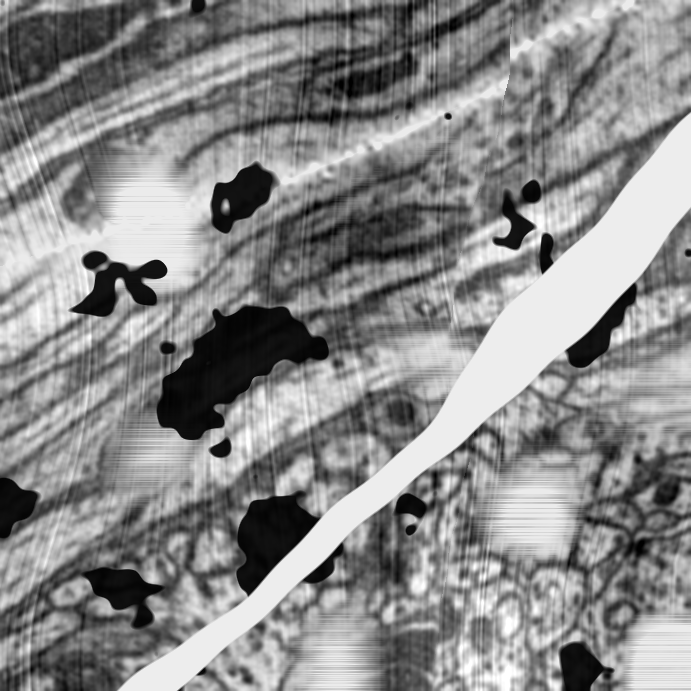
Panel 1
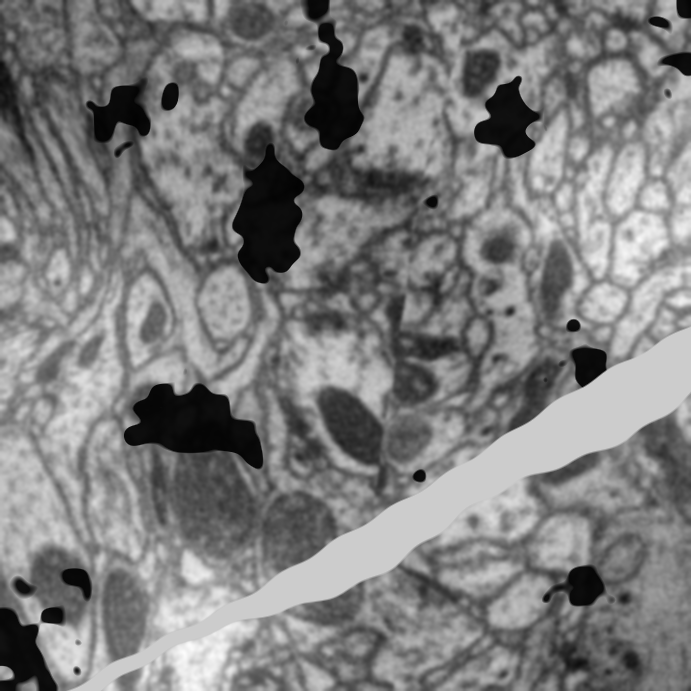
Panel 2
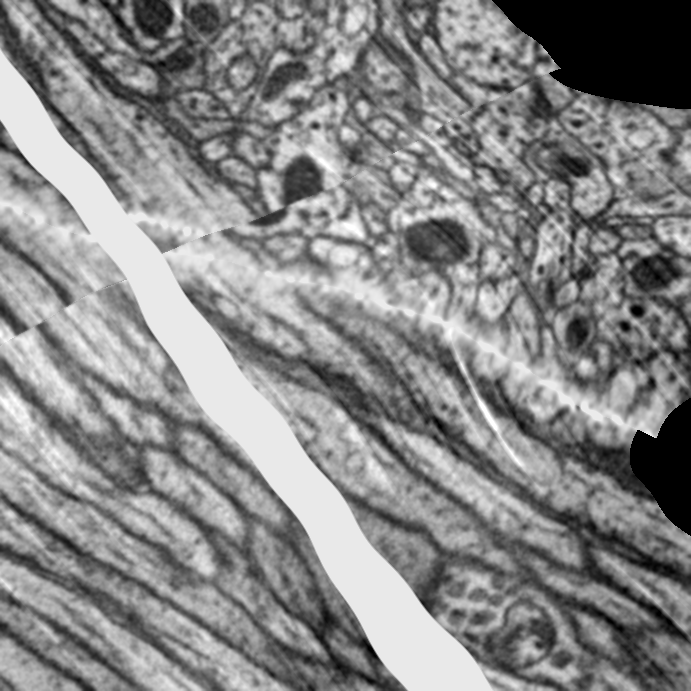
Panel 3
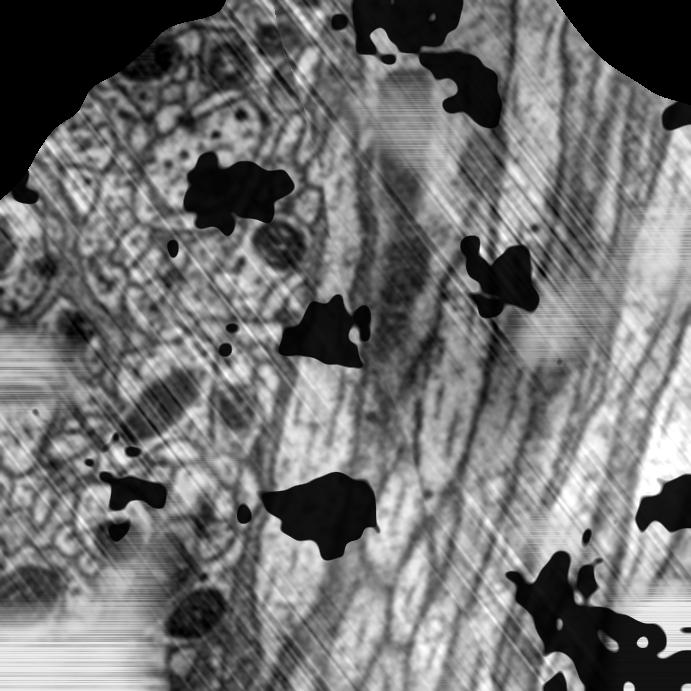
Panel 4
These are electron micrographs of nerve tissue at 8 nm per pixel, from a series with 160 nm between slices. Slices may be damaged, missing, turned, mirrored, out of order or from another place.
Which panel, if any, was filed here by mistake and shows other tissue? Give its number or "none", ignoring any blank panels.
2

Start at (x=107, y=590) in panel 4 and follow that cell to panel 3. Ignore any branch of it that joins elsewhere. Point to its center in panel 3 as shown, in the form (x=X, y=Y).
(x=573, y=329)

